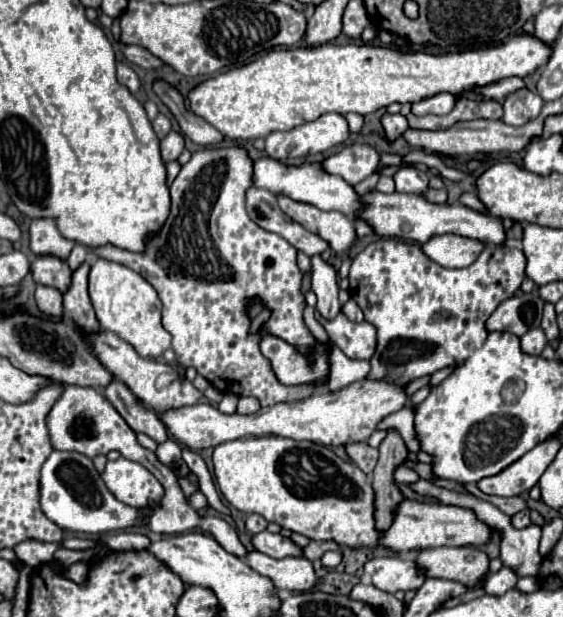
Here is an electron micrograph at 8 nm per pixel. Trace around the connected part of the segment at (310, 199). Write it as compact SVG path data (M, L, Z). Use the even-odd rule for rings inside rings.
M260 158L260 160L254 162L254 186L266 188L274 194L282 192L282 194L290 196L292 200L314 204L320 210L338 210L346 216L352 216L356 210L366 208L366 204L362 204L362 200L360 200L360 194L356 194L354 186L348 184L346 180L338 178L338 176L326 174L322 170L320 162L288 166L288 164L282 164L282 162L274 160L274 158Z

